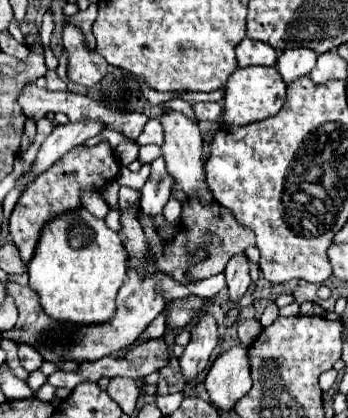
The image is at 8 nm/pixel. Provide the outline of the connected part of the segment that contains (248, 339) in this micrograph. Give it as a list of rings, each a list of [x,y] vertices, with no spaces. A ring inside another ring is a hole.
[[[243,317],[237,319],[237,327],[239,327],[239,341],[245,347],[249,347],[259,337],[259,333],[263,331],[263,327],[261,327],[259,321],[255,321],[255,319],[243,319]]]

